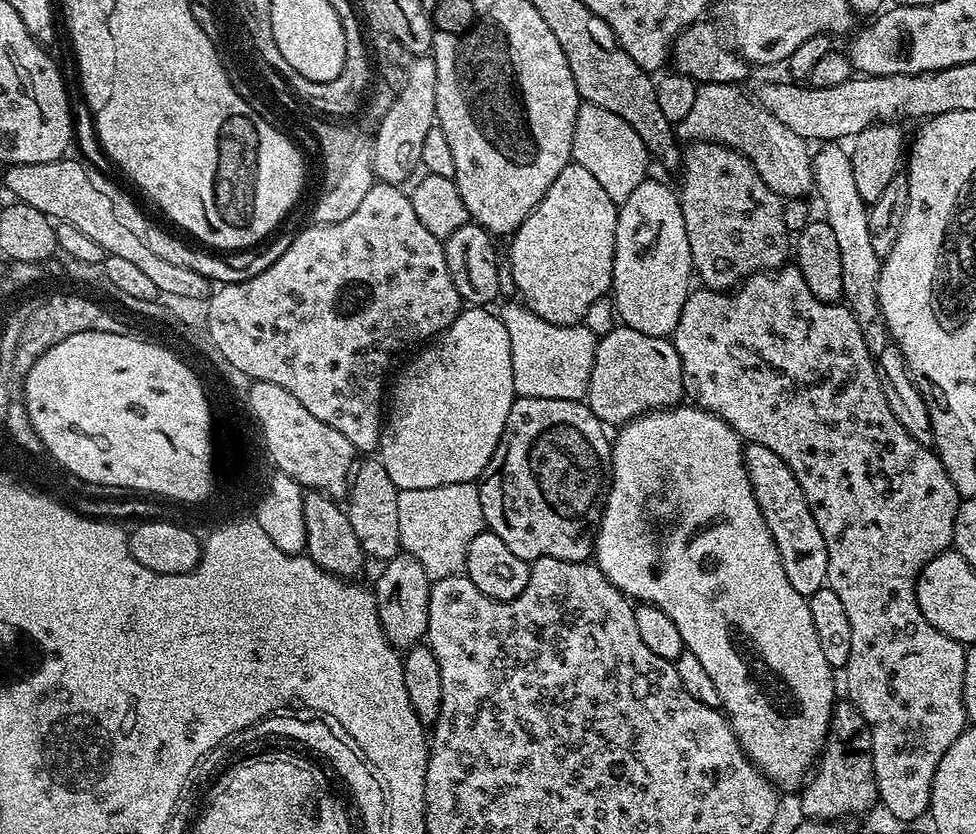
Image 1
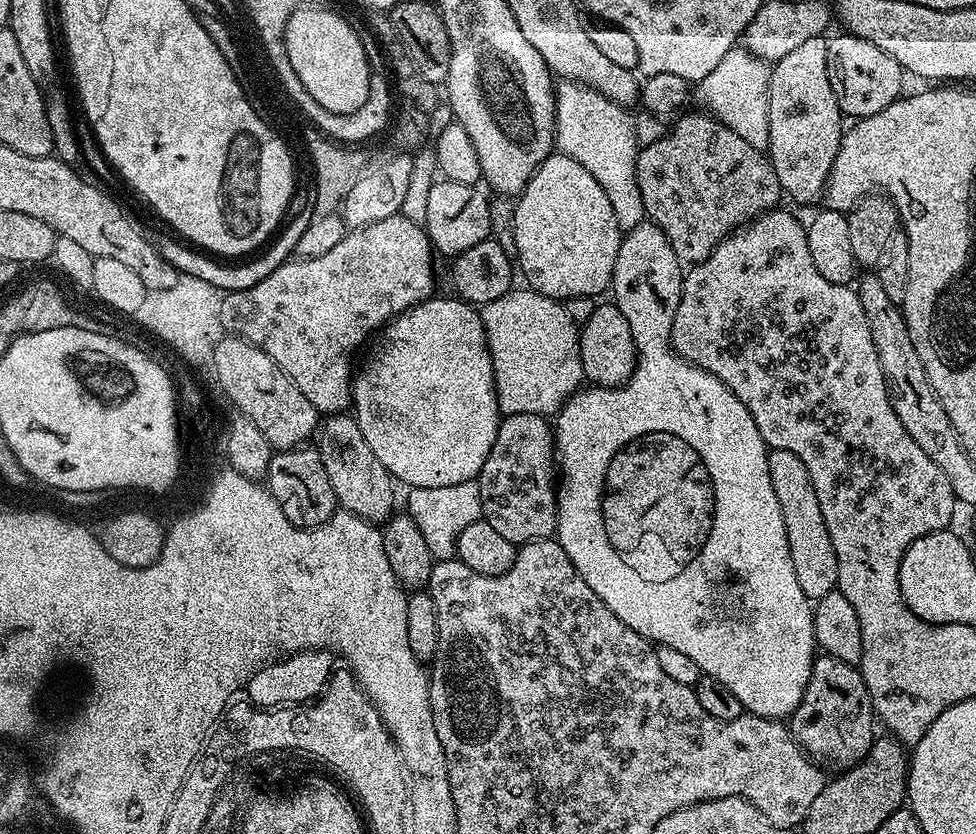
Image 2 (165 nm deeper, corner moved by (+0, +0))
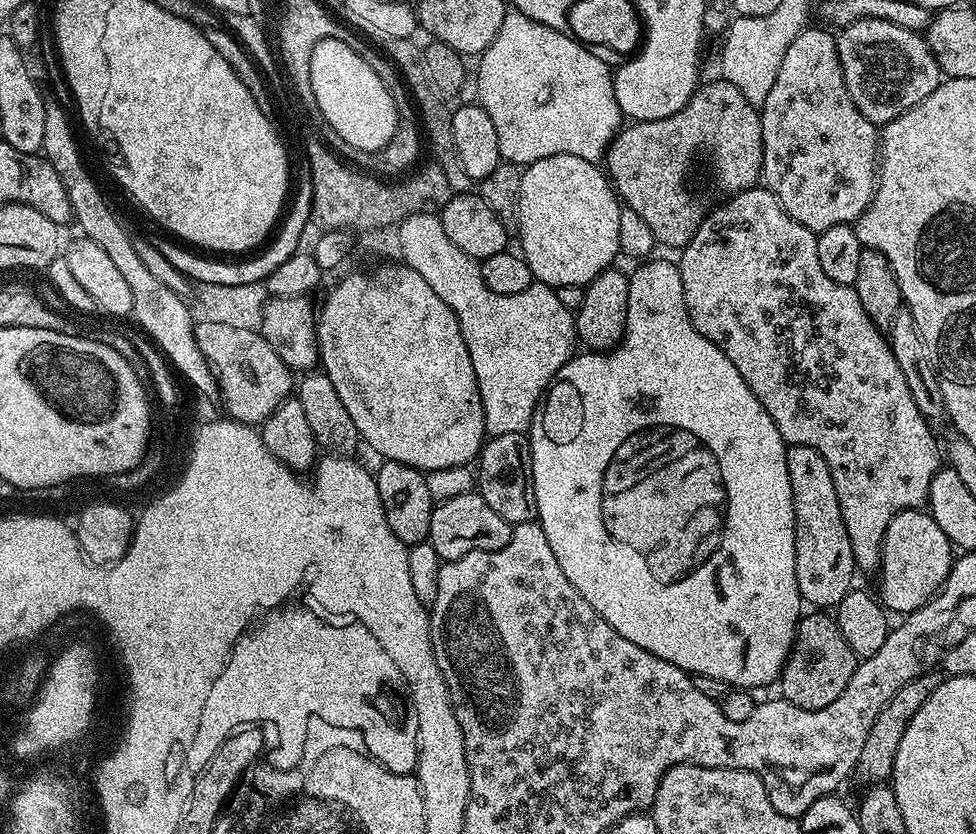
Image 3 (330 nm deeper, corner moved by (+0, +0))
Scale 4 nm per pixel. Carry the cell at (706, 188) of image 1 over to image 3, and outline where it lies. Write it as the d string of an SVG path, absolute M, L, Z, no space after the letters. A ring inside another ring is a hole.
M726 79L701 83L678 114L621 127L608 146L606 172L616 195L650 226L657 245L684 249L706 215L705 209L700 209L699 202L688 193L688 163L699 152L708 155L716 184L724 194L757 187L764 153L760 109Z

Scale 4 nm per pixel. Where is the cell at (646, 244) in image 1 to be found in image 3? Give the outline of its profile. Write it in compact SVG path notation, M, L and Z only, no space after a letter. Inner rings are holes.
M645 259L637 267L641 268L637 270L636 277L634 275L631 277L628 285L628 327L619 344L607 352L584 350L573 355L572 359L566 362L566 366L562 366L562 370L558 370L555 380L548 385L547 392L544 393L535 414L532 416L532 427L527 433L527 437L528 445L532 451L536 515L540 528L546 534L546 542L550 542L550 550L554 550L554 558L558 558L558 566L562 566L562 574L566 574L566 578L570 578L570 586L574 586L574 590L578 590L578 594L582 594L582 598L586 598L586 602L590 602L590 606L594 606L594 610L598 610L598 614L602 618L606 618L606 622L610 626L614 626L614 630L618 630L618 634L622 634L622 638L630 638L630 642L634 642L634 646L642 646L642 650L678 666L683 672L692 676L718 678L736 690L757 690L756 688L766 687L771 680L772 683L779 681L780 671L783 670L784 663L788 661L788 654L792 650L792 639L796 636L796 626L802 619L802 611L800 612L802 601L798 590L796 567L794 566L796 523L794 522L794 506L790 490L790 474L786 470L788 448L782 434L778 434L778 426L774 426L774 418L770 418L770 414L766 414L762 402L758 402L758 398L754 398L754 390L750 390L750 386L746 386L746 378L742 378L742 374L738 374L738 366L734 366L734 362L730 362L730 358L726 358L726 354L722 350L718 350L718 346L714 346L714 342L710 342L710 338L706 338L702 334L698 334L698 330L694 330L694 326L690 322L690 314L686 310L686 298L682 290L679 267L673 261L671 264L668 260L656 259Z

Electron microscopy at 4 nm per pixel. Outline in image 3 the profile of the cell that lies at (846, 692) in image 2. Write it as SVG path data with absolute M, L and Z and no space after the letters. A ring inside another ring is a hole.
M812 610L809 613L796 626L792 650L780 671L779 695L802 710L822 710L822 706L830 706L830 702L834 702L834 698L846 690L858 658L854 650L846 646L846 638L842 638L835 619L827 611Z

